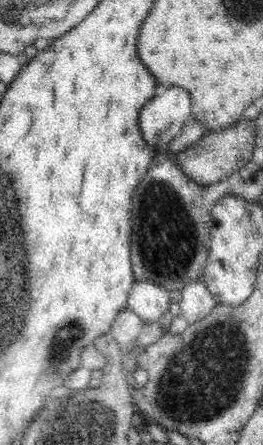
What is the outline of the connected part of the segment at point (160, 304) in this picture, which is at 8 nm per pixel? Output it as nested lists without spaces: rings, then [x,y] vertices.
[[[135,280],[129,292],[127,309],[137,314],[147,324],[158,322],[170,310],[171,292],[151,282]]]

